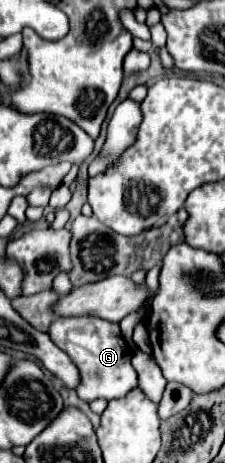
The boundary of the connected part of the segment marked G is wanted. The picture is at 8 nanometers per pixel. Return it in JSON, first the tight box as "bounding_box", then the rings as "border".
{"bounding_box":[48,316,138,402],"border":[[[72,316],[72,318],[56,318],[48,330],[54,344],[64,350],[80,372],[80,384],[76,394],[84,402],[92,402],[98,398],[114,400],[128,394],[134,386],[138,386],[134,368],[130,358],[134,350],[122,338],[120,326],[96,316]]]}

